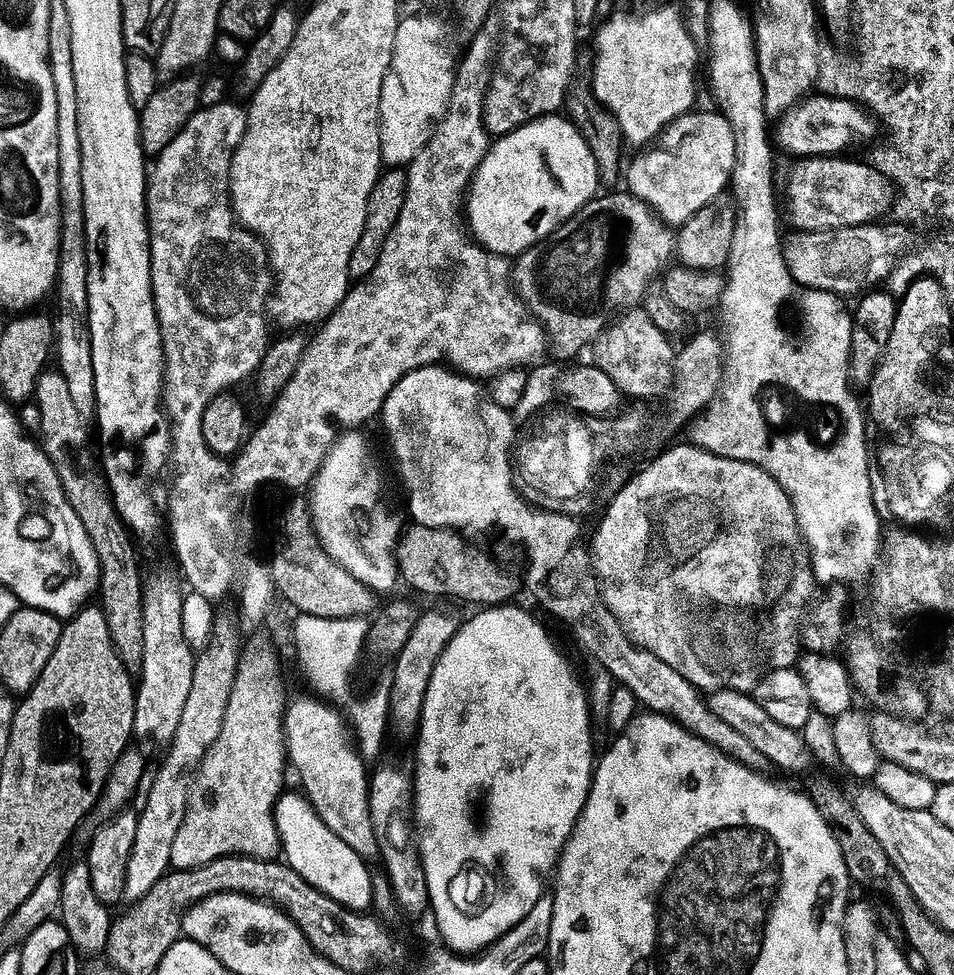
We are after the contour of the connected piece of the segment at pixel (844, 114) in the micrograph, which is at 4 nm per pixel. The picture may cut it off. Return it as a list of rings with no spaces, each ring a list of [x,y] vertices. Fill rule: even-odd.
[[[819,95],[805,99],[802,106],[791,108],[785,116],[779,117],[777,124],[780,125],[774,128],[779,147],[781,144],[786,151],[793,152],[796,158],[839,157],[848,152],[847,148],[855,144],[868,144],[875,138],[878,121],[867,108],[852,100],[837,100],[835,96]]]

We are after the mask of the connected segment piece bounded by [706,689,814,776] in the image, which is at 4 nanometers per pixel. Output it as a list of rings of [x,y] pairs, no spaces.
[[[724,689],[711,693],[707,697],[706,703],[714,716],[739,732],[742,737],[748,739],[748,742],[754,746],[754,750],[760,754],[761,759],[770,760],[780,769],[796,776],[813,774],[814,760],[802,738],[804,736],[799,731],[786,728],[786,726],[778,724],[776,720],[772,720],[766,714],[764,705],[757,702],[755,697],[752,697],[749,693]]]

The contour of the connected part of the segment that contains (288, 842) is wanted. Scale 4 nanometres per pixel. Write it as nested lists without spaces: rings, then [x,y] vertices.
[[[285,794],[280,797],[280,802],[276,805],[276,827],[280,831],[283,859],[295,872],[302,874],[302,878],[310,886],[317,888],[344,908],[351,908],[353,912],[371,909],[368,908],[372,904],[372,878],[368,874],[369,865],[357,852],[350,850],[350,846],[346,846],[346,842],[342,842],[342,838],[338,838],[338,834],[330,830],[330,826],[326,826],[326,822],[320,820],[320,816],[312,806],[312,801],[303,795],[300,796]]]

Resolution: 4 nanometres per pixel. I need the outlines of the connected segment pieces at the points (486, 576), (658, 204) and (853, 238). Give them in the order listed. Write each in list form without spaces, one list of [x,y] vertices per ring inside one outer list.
[[[413,525],[403,539],[399,557],[401,579],[426,596],[457,596],[473,600],[476,606],[504,606],[520,592],[520,584],[506,569],[490,562],[480,551],[471,548],[461,533],[448,528]]]
[[[696,110],[684,115],[668,129],[678,141],[674,151],[668,148],[656,148],[657,146],[641,151],[629,168],[627,165],[624,176],[629,192],[648,205],[665,224],[672,228],[682,227],[702,208],[718,200],[725,193],[732,180],[734,162],[737,161],[737,140],[734,138],[734,130],[729,120],[716,110],[700,111]]]
[[[883,223],[858,225],[856,228],[834,229],[830,232],[804,232],[786,244],[783,249],[784,263],[792,271],[792,278],[797,285],[817,292],[833,292],[835,296],[849,298],[859,297],[870,286],[880,286],[887,281],[896,268],[898,261],[909,251],[908,232],[900,224],[888,224],[883,228]]]

